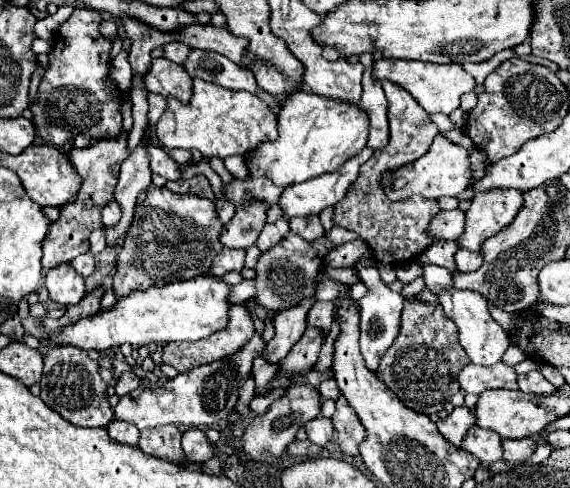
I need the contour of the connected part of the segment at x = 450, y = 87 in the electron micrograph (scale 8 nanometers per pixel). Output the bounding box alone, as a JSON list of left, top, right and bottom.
[373,59,475,113]

